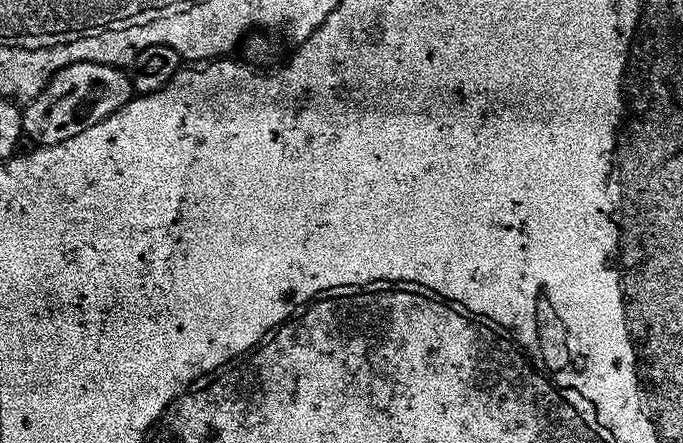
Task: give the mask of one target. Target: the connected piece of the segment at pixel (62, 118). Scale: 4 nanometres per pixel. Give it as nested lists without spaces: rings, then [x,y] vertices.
[[[98,63],[72,64],[56,73],[41,93],[27,105],[23,118],[24,136],[27,139],[30,138],[34,142],[33,145],[37,147],[49,148],[54,145],[61,145],[62,142],[70,141],[90,127],[96,126],[106,117],[113,116],[123,109],[133,99],[133,96],[132,81],[129,75],[119,67]]]

